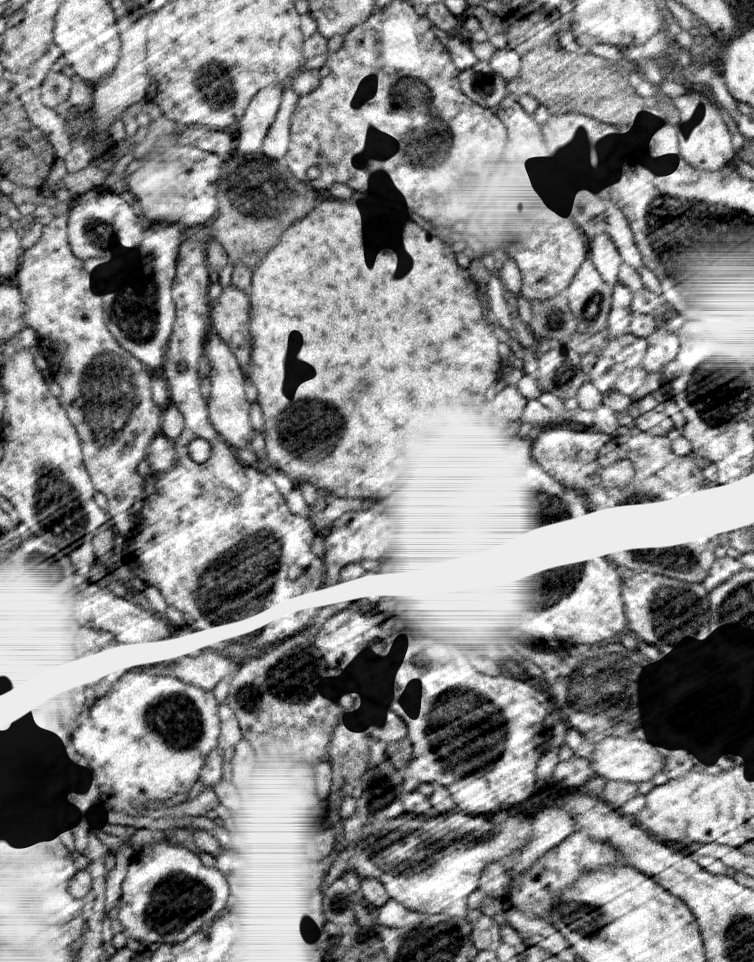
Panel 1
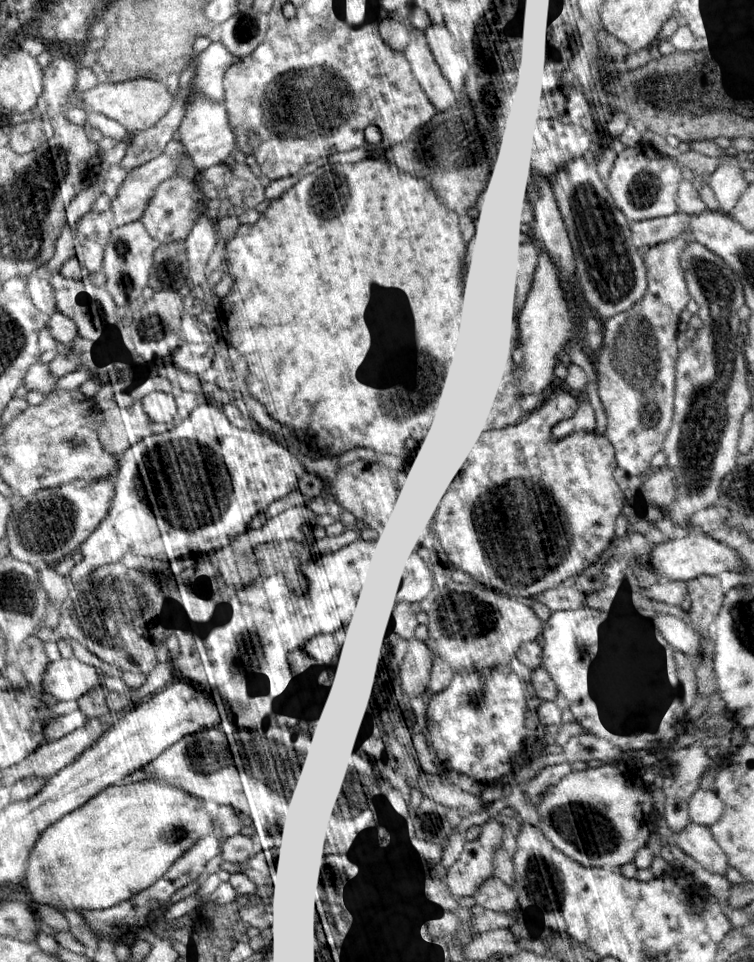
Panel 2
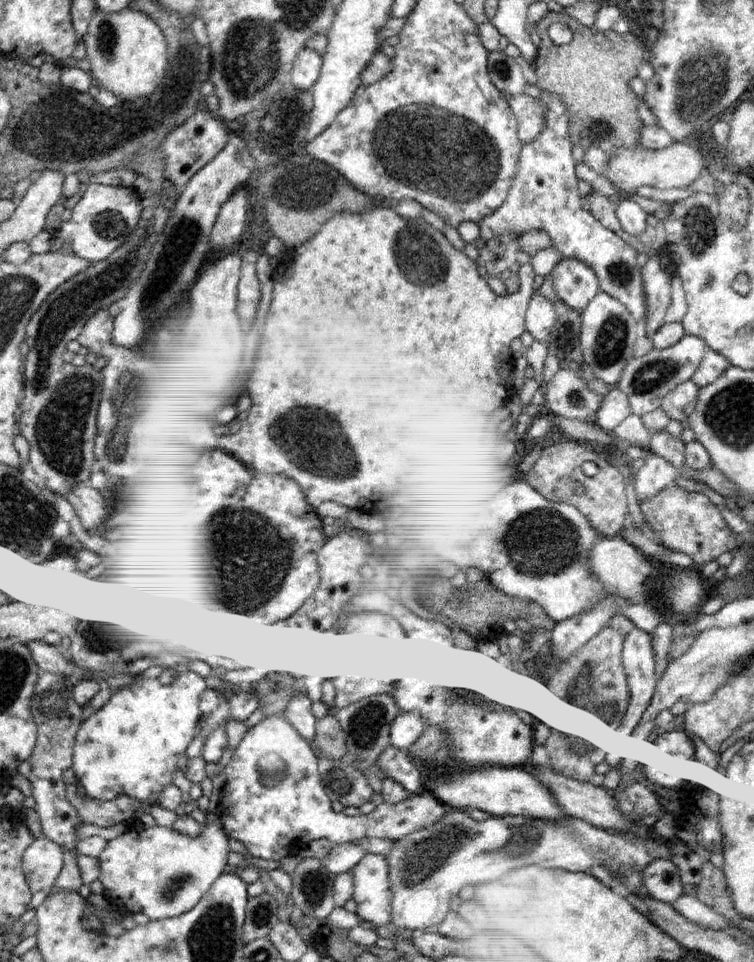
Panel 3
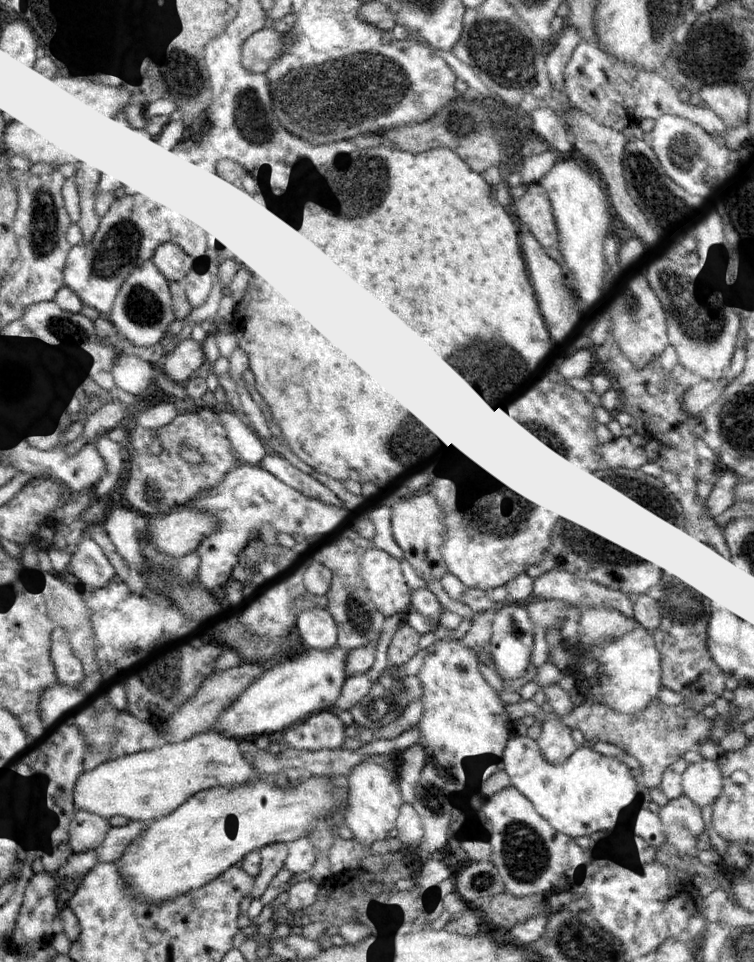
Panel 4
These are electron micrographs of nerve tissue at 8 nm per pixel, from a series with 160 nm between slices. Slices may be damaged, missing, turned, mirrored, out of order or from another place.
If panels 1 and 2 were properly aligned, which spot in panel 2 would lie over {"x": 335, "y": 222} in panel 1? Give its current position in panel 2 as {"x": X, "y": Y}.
{"x": 373, "y": 177}

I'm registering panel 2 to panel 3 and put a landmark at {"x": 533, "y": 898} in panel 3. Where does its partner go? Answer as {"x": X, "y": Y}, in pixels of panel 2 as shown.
{"x": 179, "y": 816}

